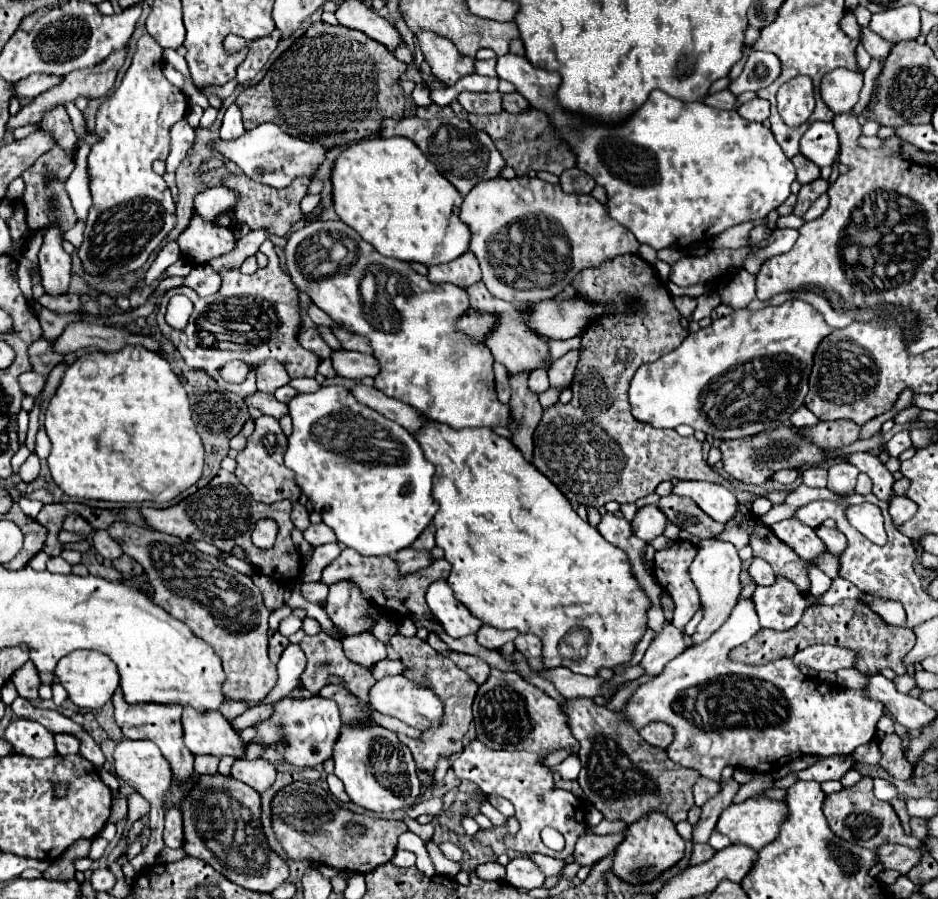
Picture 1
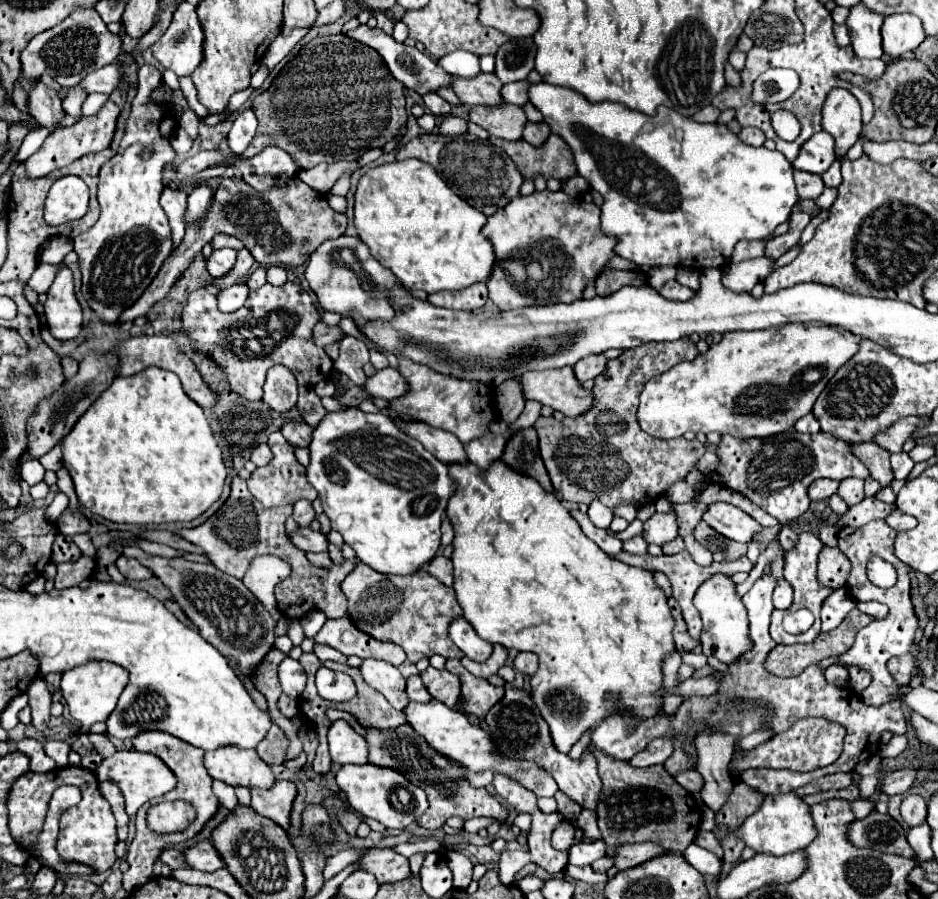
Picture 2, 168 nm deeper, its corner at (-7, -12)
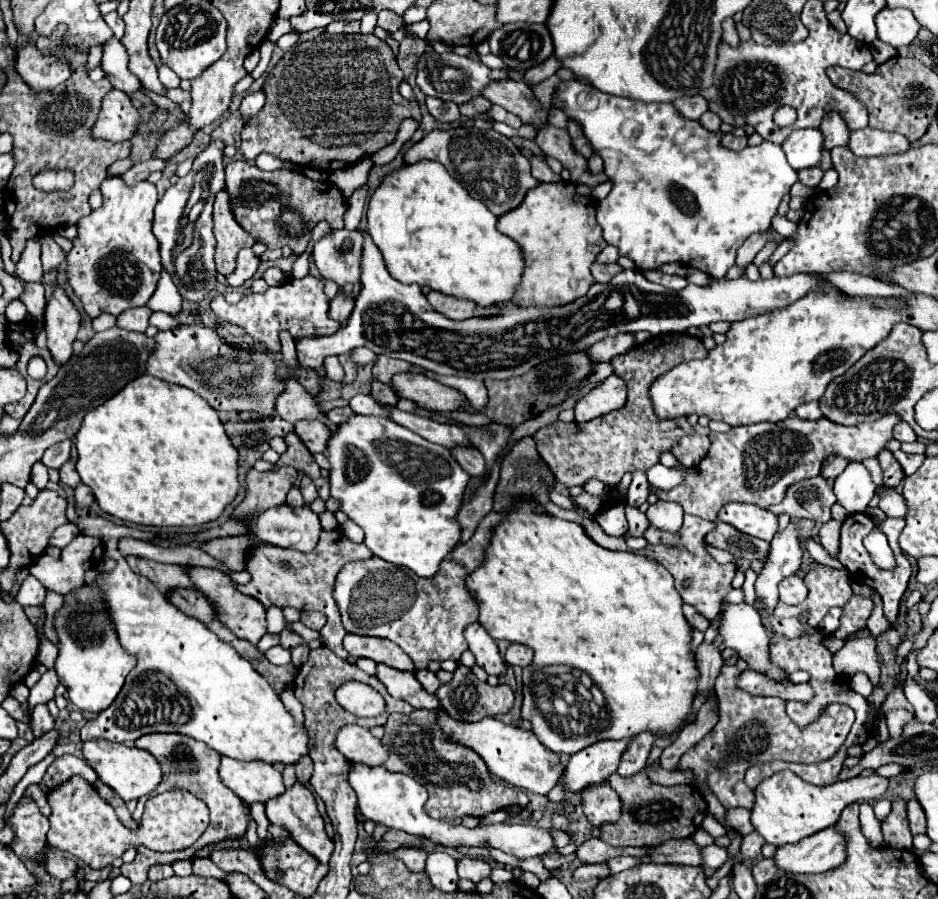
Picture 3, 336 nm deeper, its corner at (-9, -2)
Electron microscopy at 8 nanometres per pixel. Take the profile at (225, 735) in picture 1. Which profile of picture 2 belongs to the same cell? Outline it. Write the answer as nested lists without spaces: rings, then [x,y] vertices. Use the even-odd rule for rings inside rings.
[[[236,746],[208,750],[204,754],[204,766],[212,778],[230,786],[242,784],[248,788],[270,788],[276,780],[270,766],[260,760],[256,750],[236,750]]]

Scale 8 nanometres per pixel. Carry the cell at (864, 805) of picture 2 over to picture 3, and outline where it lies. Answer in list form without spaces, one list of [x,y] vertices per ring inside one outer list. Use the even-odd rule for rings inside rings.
[[[868,802],[860,804],[860,828],[862,834],[866,836],[866,840],[870,842],[872,848],[882,848],[884,846],[884,838],[880,832],[880,822],[874,818],[874,810]]]

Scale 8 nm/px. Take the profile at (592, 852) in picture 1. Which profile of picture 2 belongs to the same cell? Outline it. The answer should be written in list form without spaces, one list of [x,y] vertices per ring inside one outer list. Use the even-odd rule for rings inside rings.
[[[652,842],[628,844],[628,846],[616,846],[616,854],[612,856],[612,860],[614,860],[614,868],[628,870],[628,868],[638,866],[638,864],[662,854],[662,852],[666,852],[666,850],[652,844]]]

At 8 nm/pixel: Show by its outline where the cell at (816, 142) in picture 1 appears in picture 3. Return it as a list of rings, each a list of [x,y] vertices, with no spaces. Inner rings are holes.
[[[794,130],[784,142],[782,150],[788,158],[788,164],[794,170],[812,168],[822,156],[822,132],[820,130]]]

